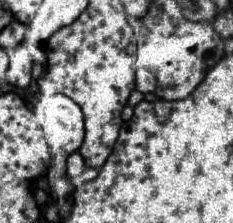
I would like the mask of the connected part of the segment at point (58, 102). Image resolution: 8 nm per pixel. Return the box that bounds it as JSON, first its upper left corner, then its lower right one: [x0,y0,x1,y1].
[42,95,84,155]

